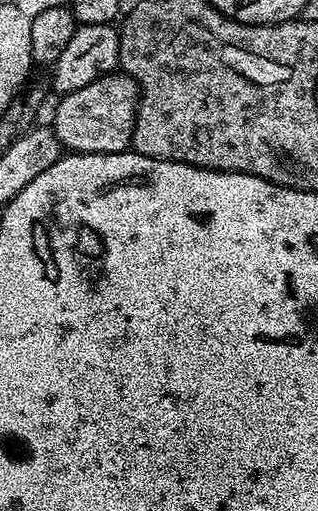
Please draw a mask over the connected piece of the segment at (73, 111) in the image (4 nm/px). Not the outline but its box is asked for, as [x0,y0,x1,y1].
[51,72,139,153]

